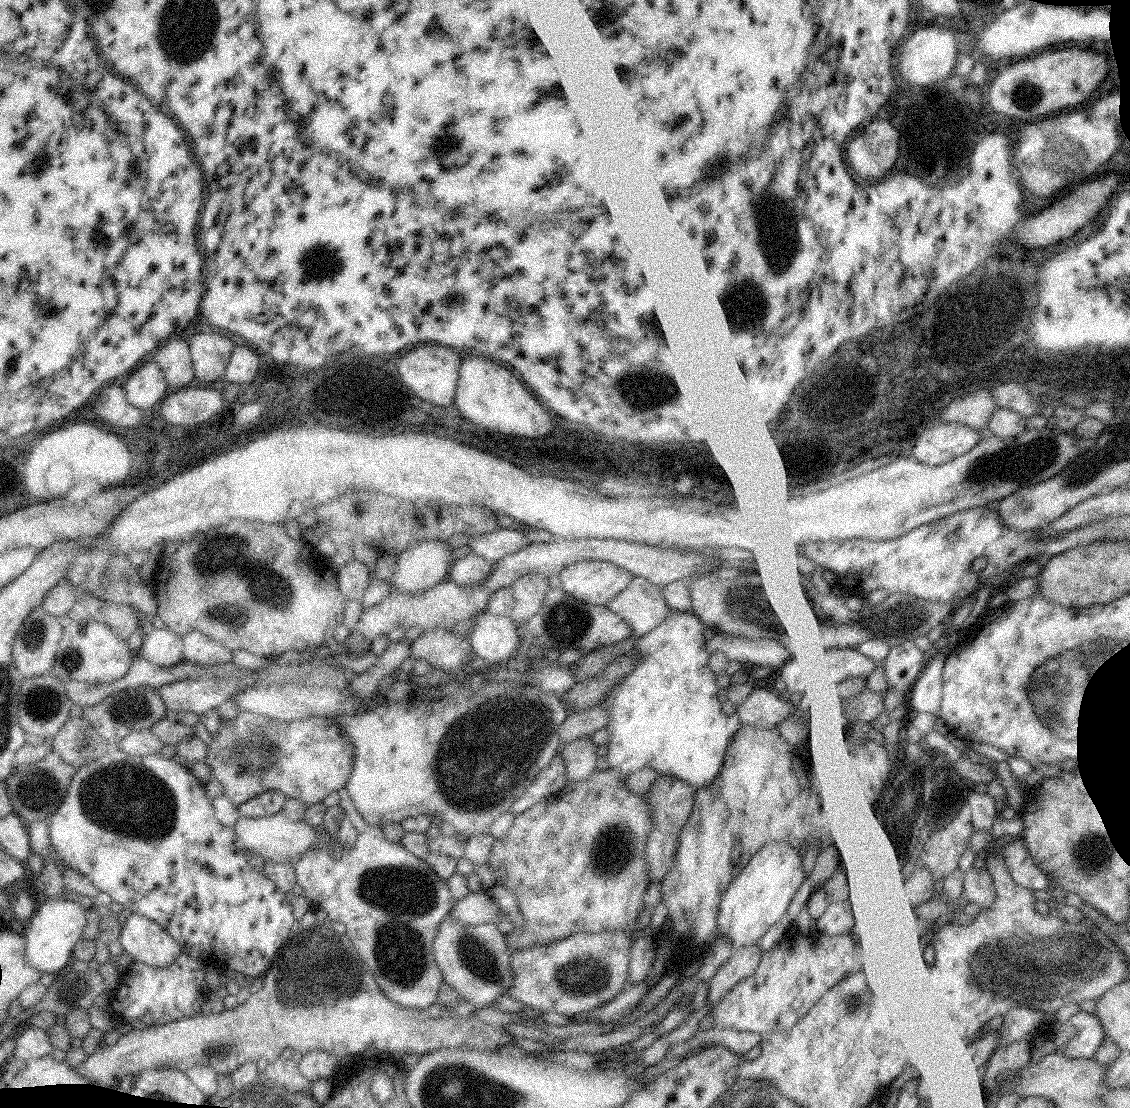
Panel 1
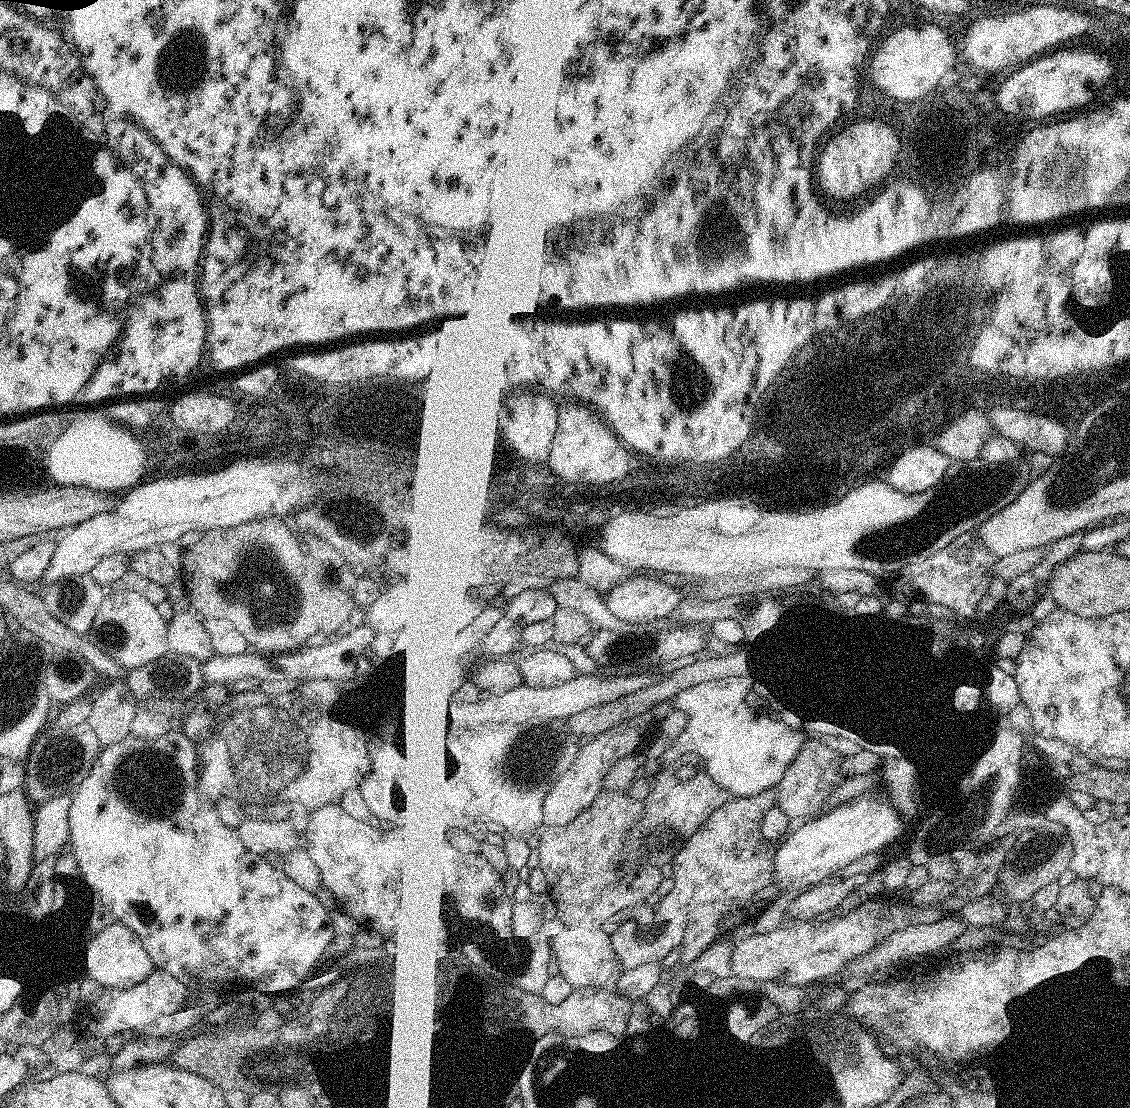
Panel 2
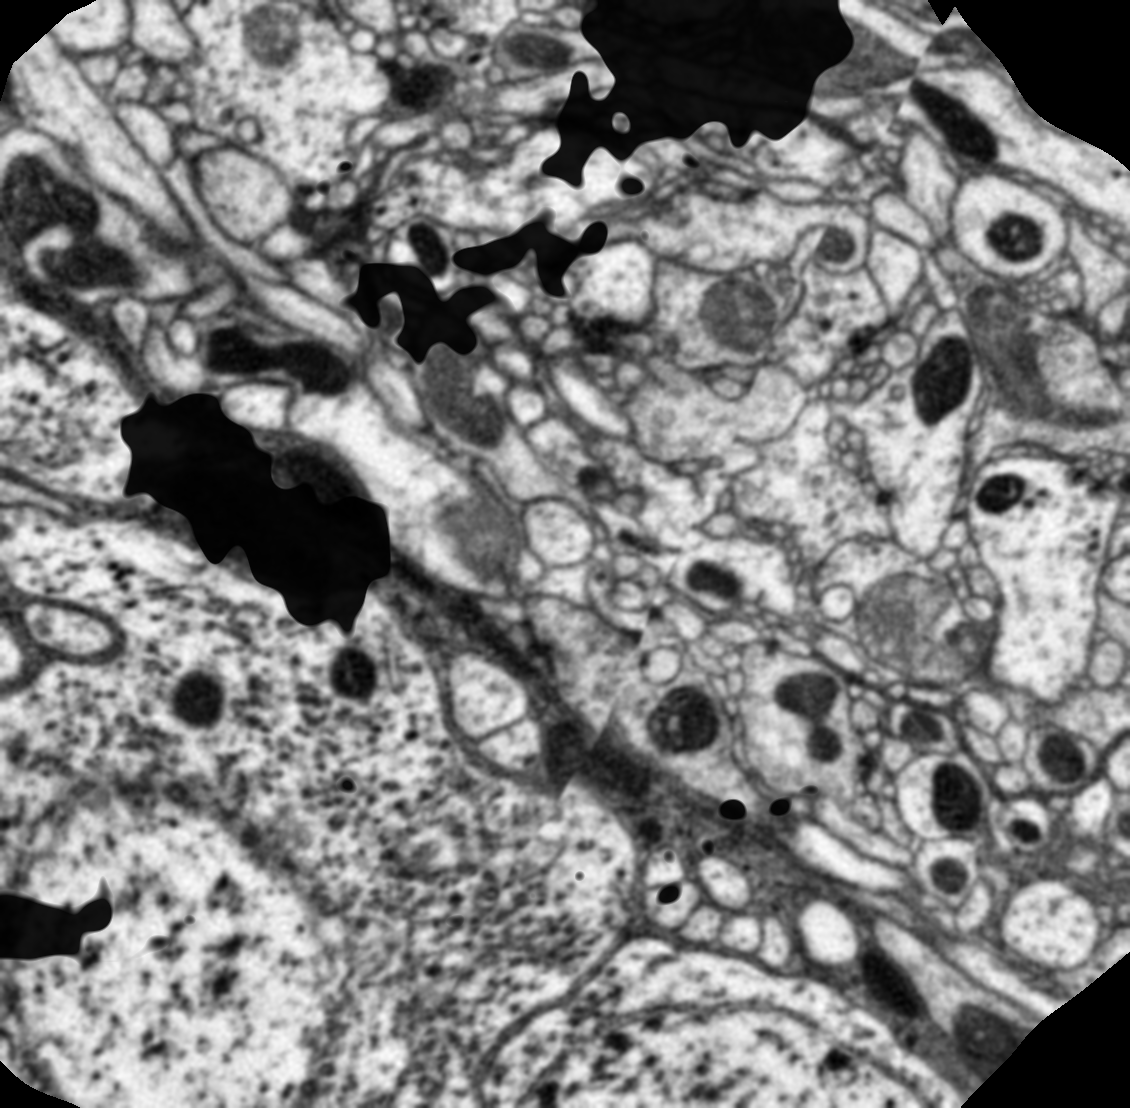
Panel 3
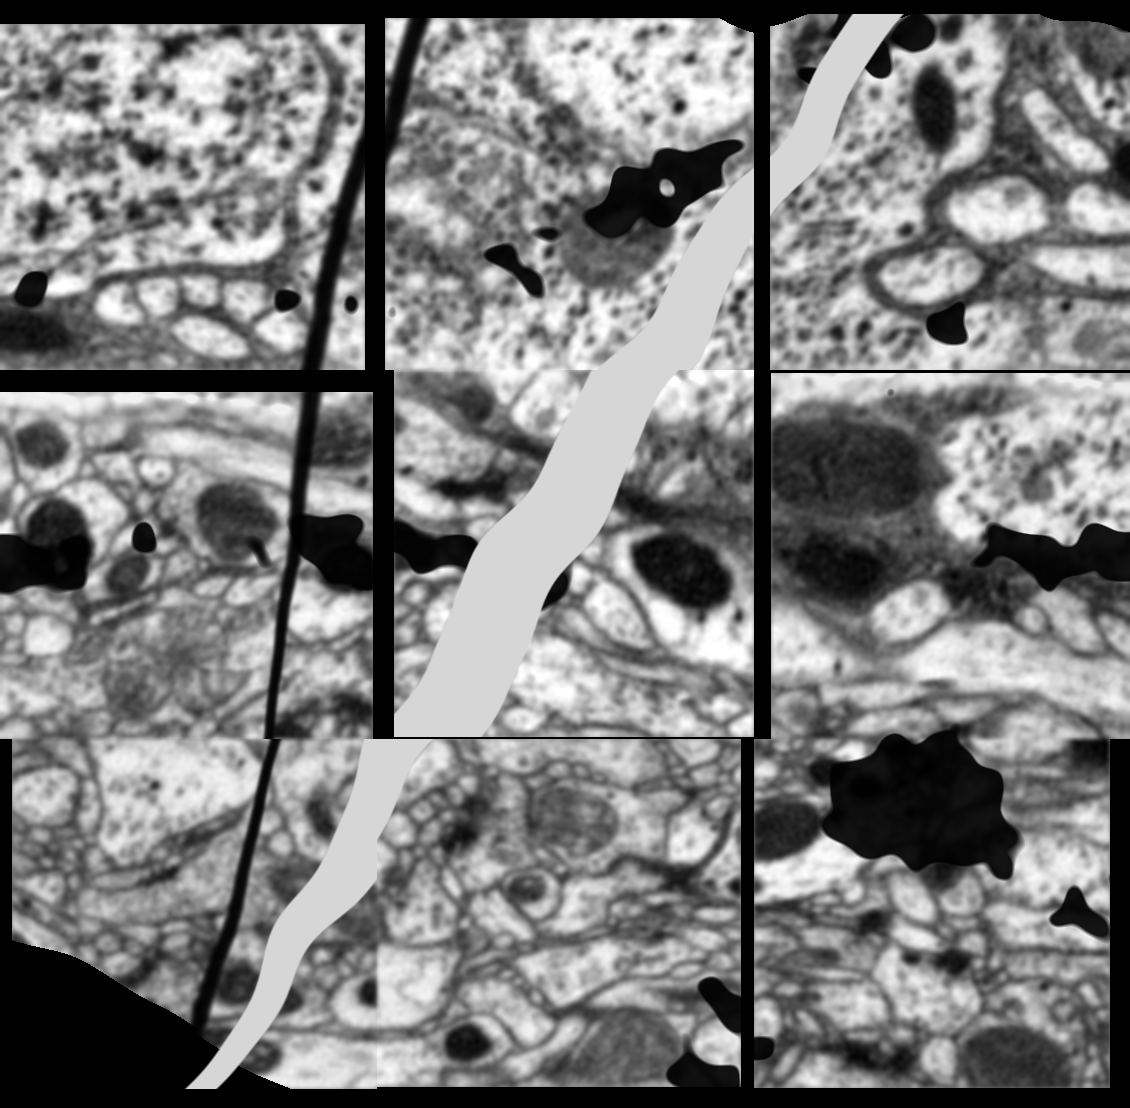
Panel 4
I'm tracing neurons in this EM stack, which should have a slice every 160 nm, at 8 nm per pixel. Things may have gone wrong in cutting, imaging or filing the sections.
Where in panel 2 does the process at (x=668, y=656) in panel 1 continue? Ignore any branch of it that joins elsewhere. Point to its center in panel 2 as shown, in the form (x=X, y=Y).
(x=746, y=752)

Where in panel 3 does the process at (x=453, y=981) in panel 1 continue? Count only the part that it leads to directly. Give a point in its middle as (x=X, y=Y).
(x=897, y=267)

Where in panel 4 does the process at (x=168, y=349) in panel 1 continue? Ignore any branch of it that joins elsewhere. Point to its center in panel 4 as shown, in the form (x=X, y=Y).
(x=199, y=285)

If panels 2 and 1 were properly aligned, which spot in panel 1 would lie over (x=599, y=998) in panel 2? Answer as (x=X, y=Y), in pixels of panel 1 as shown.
(x=507, y=1026)

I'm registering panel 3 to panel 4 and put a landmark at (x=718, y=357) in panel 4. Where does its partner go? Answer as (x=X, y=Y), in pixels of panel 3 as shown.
(x=287, y=678)

